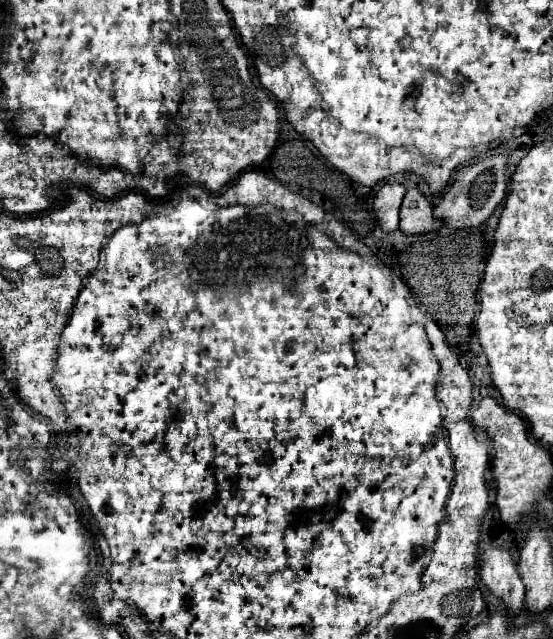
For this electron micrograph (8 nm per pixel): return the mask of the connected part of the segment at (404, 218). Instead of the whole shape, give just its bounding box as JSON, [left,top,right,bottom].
[400,188,442,234]

